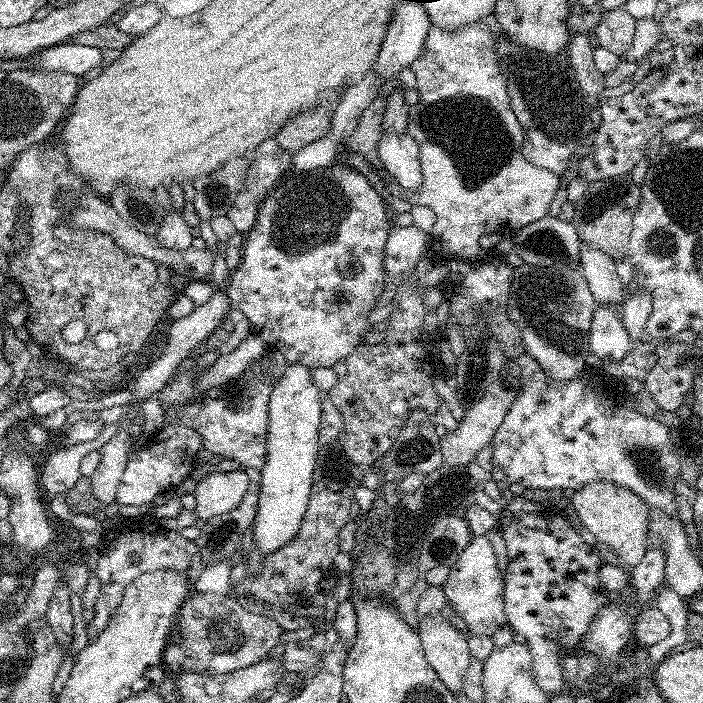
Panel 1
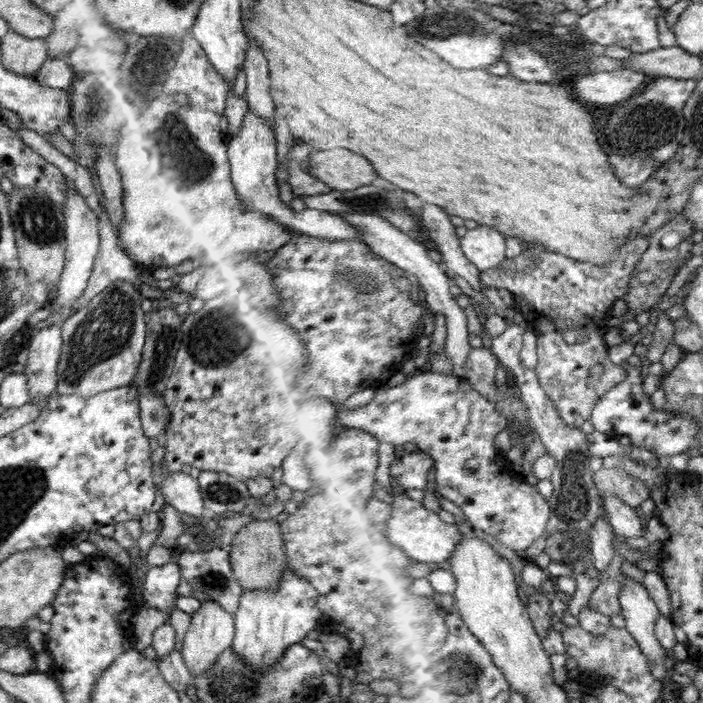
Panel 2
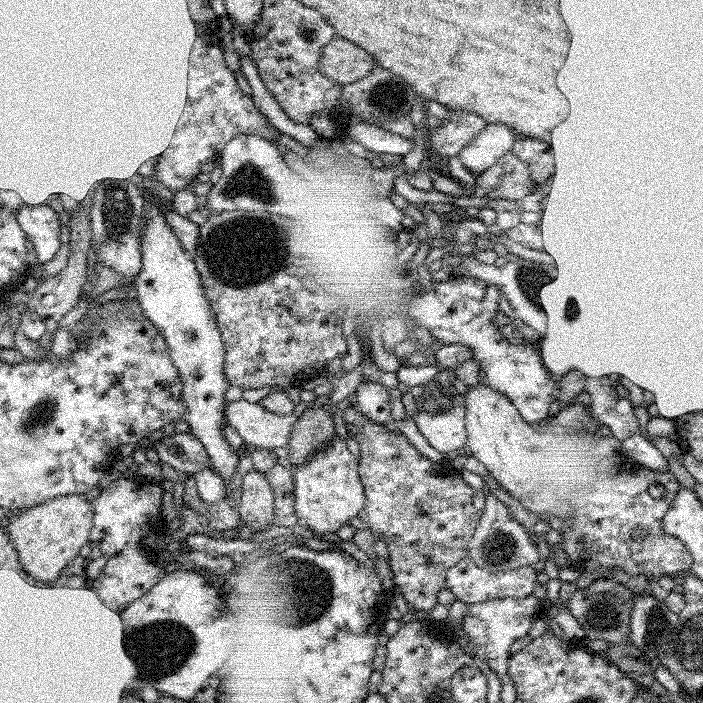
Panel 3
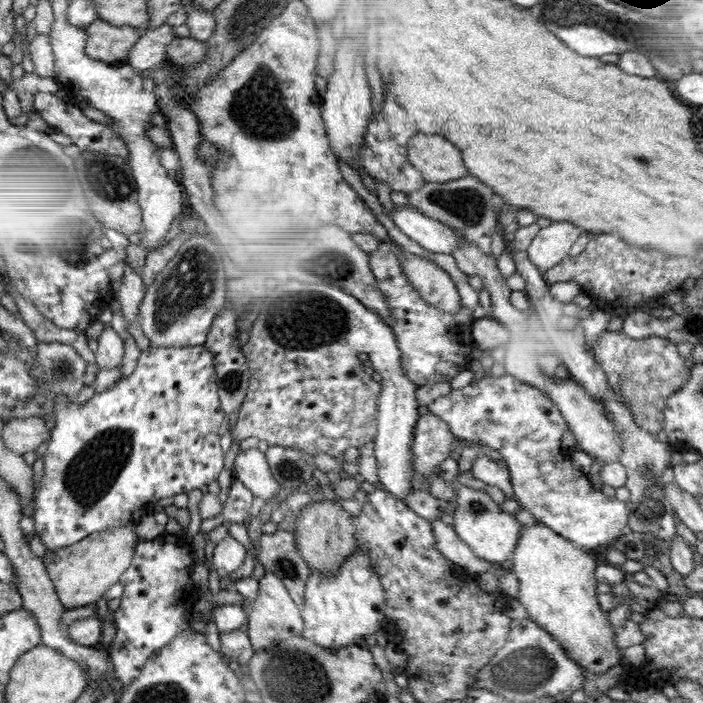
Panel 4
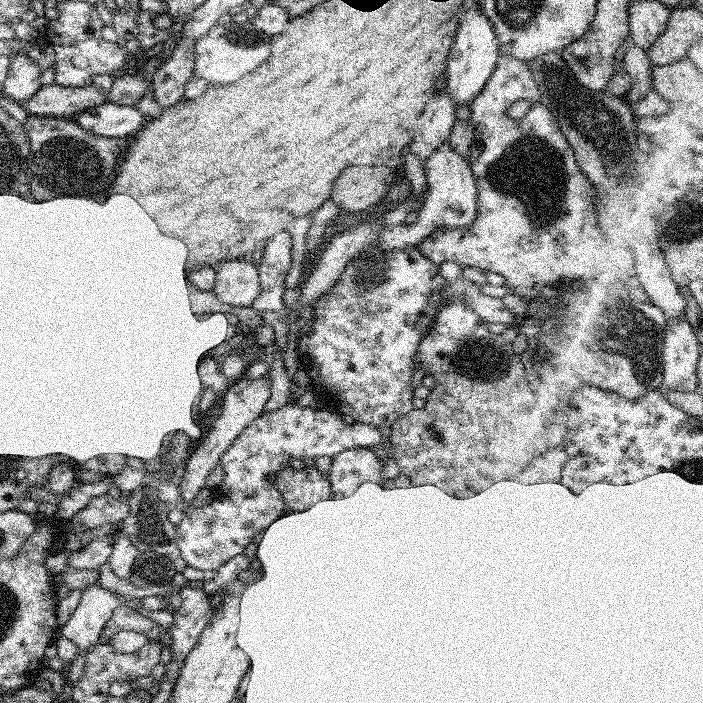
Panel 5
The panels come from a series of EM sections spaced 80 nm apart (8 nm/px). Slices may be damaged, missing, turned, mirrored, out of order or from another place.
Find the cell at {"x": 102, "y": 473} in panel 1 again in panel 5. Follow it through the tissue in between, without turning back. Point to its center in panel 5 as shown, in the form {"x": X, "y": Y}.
{"x": 244, "y": 401}

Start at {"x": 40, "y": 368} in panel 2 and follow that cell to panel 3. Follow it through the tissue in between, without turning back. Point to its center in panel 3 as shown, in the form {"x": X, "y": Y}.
{"x": 41, "y": 225}

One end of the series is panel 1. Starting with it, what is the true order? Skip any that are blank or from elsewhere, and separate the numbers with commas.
1, 5, 2, 4, 3

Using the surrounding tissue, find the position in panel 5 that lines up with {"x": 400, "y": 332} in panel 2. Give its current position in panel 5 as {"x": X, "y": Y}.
{"x": 322, "y": 363}

